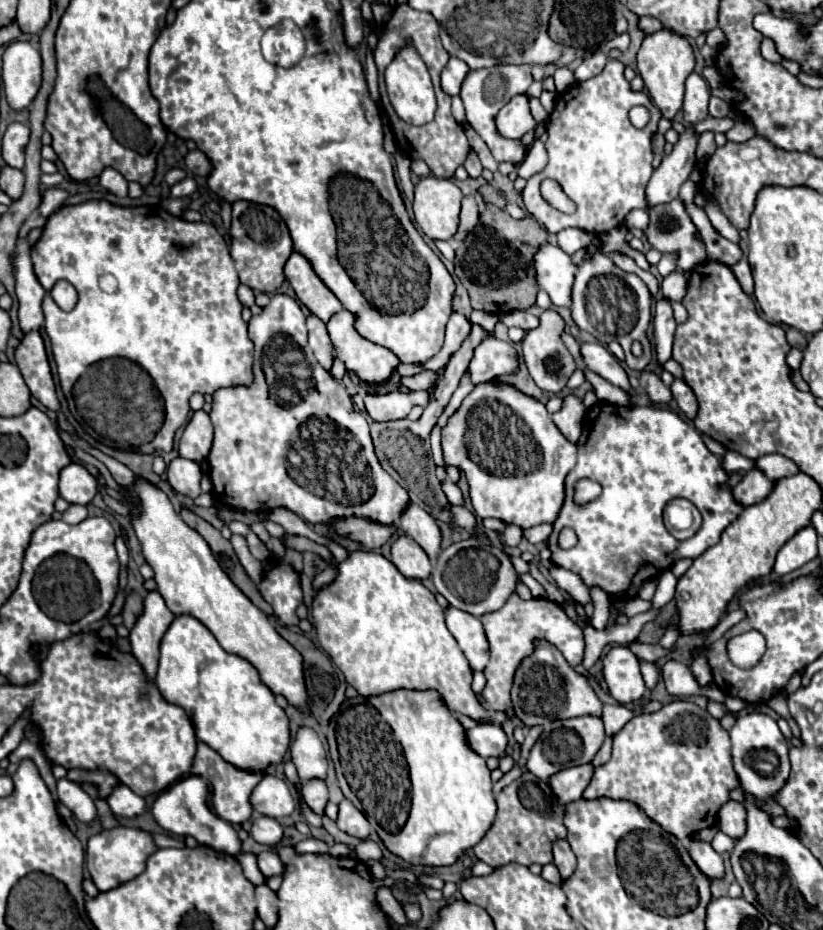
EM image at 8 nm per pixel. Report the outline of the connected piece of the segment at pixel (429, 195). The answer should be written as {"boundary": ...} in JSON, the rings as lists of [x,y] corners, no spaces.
{"boundary":[[[427,176],[415,186],[413,212],[431,240],[449,240],[459,226],[463,194],[453,180]]]}

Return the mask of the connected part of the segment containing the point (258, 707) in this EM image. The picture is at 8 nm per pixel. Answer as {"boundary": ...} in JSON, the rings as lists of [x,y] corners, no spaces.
{"boundary":[[[177,616],[165,632],[161,640],[161,658],[155,684],[169,704],[181,706],[189,714],[197,740],[205,742],[209,748],[221,754],[225,762],[247,772],[265,772],[269,766],[283,762],[283,756],[289,750],[291,742],[287,714],[277,706],[269,688],[261,684],[255,668],[251,668],[247,660],[225,652],[215,636],[193,616]]]}

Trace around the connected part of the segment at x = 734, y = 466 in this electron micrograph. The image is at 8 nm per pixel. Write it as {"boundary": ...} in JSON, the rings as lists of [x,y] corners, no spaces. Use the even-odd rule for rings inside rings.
{"boundary":[[[727,452],[725,460],[723,460],[723,468],[727,472],[749,472],[755,466],[755,462],[751,458],[745,458],[737,452]]]}

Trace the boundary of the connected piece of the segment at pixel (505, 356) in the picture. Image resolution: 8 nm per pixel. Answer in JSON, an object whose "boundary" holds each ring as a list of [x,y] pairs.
{"boundary":[[[485,338],[477,348],[469,364],[471,382],[481,384],[499,376],[509,376],[519,372],[519,356],[511,342],[501,342],[497,338]]]}

